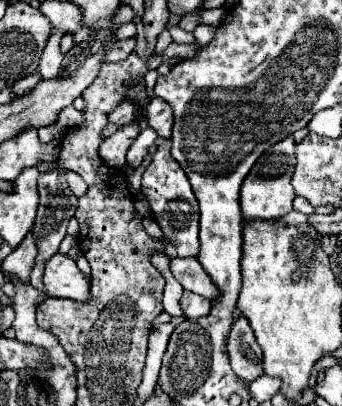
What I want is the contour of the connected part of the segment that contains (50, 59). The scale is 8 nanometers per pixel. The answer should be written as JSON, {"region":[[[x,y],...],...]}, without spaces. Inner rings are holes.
{"region":[[[54,30],[54,36],[48,40],[44,52],[42,52],[42,58],[40,58],[40,74],[42,78],[50,80],[58,74],[60,70],[60,62],[62,62],[62,52],[60,52],[60,38],[64,36],[62,30]]]}

